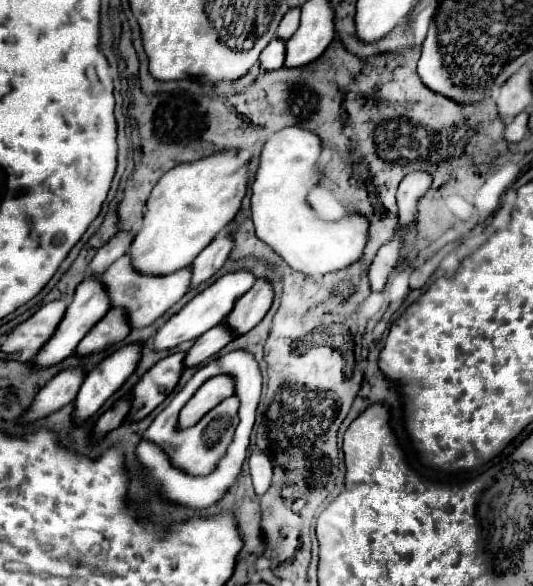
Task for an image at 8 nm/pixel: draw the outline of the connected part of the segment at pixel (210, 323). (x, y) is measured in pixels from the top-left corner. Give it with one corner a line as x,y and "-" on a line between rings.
238,271
238,273
228,273
224,277
220,277
214,285
210,285
208,289
200,291
182,311
178,311
176,315
172,315
160,329
158,333
152,337
152,343
150,347
154,351
168,351
168,349
174,349
176,345
184,343
184,341
190,341
190,339
198,339
204,331
220,325
224,321
224,317
232,311
234,303
254,285
254,275
248,273
248,271

